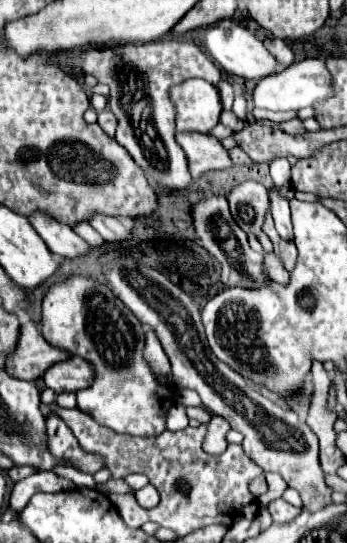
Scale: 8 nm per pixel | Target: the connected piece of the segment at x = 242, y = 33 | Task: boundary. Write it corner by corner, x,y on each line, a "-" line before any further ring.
221,20
213,26
205,28
205,36
203,36
203,46
207,50
209,56
213,56
213,60
227,72
245,80
261,80
269,74
277,72
277,64
275,58
271,58
271,54
265,50
263,42
245,26
237,24
235,20

